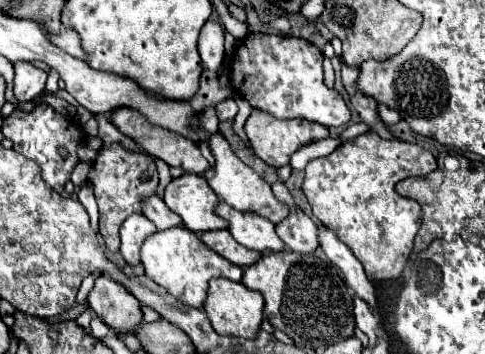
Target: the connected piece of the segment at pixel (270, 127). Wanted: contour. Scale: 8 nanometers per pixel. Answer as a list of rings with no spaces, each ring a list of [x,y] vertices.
[[[257,109],[249,115],[249,119],[245,123],[245,133],[247,133],[247,137],[249,137],[251,145],[253,145],[255,155],[259,155],[259,159],[263,159],[271,167],[289,165],[291,155],[299,147],[329,137],[329,129],[319,125],[319,123],[305,121],[305,119],[275,119],[275,117],[269,117],[269,113],[261,113]]]

